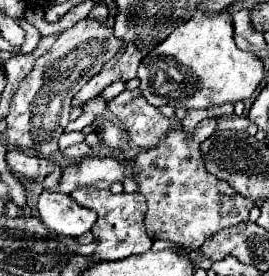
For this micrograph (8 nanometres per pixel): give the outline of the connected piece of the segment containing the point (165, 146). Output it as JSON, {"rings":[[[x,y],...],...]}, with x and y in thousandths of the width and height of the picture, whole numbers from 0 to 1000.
{"rings":[[[762,428],[732,449],[710,500],[680,471],[680,457],[636,457],[621,493],[584,529],[569,529],[554,543],[524,543],[509,558],[502,609],[517,609],[524,623],[502,623],[494,652],[517,667],[517,696],[546,717],[539,826],[569,870],[628,870],[628,877],[651,877],[673,891],[747,899],[747,884],[770,862],[784,862],[799,841],[851,826],[851,819],[874,819],[888,804],[918,804],[926,761],[941,754],[941,732],[926,717],[888,710],[851,667],[822,659],[807,638],[792,638],[762,616],[762,594],[747,572],[747,514],[770,507],[799,478],[799,457],[807,457],[799,428]]]}

